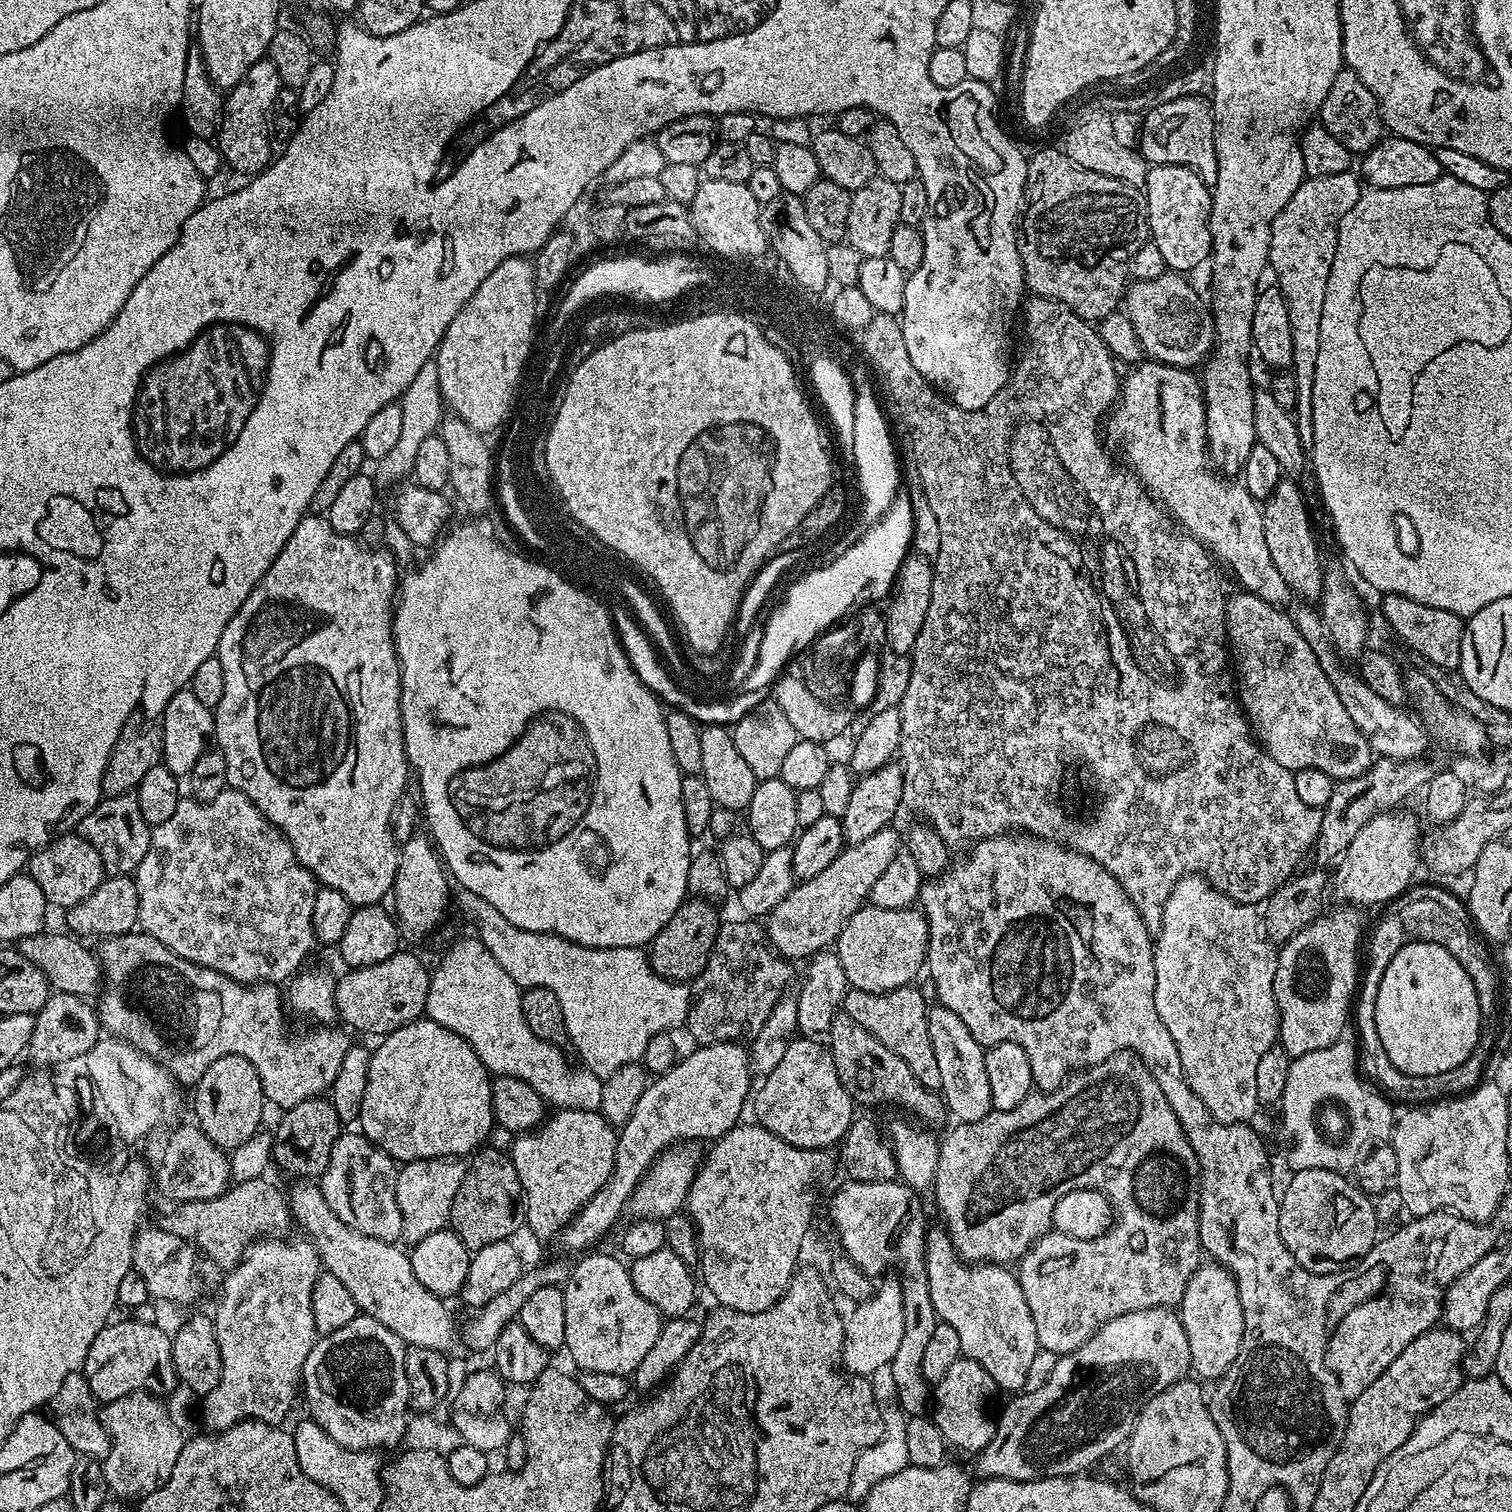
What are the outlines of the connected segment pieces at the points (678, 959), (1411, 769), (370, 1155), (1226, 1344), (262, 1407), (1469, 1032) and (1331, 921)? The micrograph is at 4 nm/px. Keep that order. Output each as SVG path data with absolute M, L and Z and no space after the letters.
M704 898L685 899L674 918L670 918L670 922L662 926L662 930L658 930L658 934L646 948L650 966L658 975L667 980L681 982L695 980L696 975L706 966L722 923L722 916L716 913L716 908L715 903Z
M1385 756L1373 759L1369 766L1358 778L1339 781L1330 794L1330 802L1322 810L1320 817L1320 837L1314 845L1315 863L1328 866L1339 861L1344 851L1354 842L1358 830L1383 812L1390 812L1401 807L1400 804L1407 796L1412 796L1416 791L1421 791L1422 776L1420 780L1419 759L1391 760Z
M345 1131L330 1150L330 1162L318 1183L326 1198L326 1206L334 1210L346 1226L378 1238L387 1244L396 1244L403 1237L402 1212L398 1210L396 1193L397 1161L359 1131Z
M1215 1262L1201 1263L1186 1286L1186 1294L1178 1305L1178 1315L1190 1342L1191 1371L1197 1372L1195 1375L1201 1381L1219 1381L1234 1358L1238 1358L1244 1333L1242 1302L1231 1272Z
M260 1238L257 1239L254 1243L251 1243L248 1246L247 1250L244 1253L244 1256L241 1258L239 1264L234 1264L232 1268L227 1269L226 1275L228 1276L224 1280L224 1285L220 1288L220 1301L216 1304L216 1312L214 1311L214 1319L216 1321L216 1337L218 1338L218 1348L220 1353L222 1354L222 1374L218 1378L218 1386L214 1386L214 1390L210 1390L207 1396L203 1397L202 1404L204 1404L204 1424L209 1433L221 1432L222 1430L229 1428L230 1426L234 1426L240 1420L264 1420L268 1424L279 1425L280 1420L284 1420L288 1416L288 1411L292 1408L292 1403L295 1402L296 1396L298 1400L298 1393L301 1391L302 1384L301 1380L304 1374L304 1363L306 1362L306 1358L310 1354L310 1350L316 1345L318 1339L318 1333L316 1331L316 1327L314 1326L314 1310L312 1309L312 1287L314 1286L314 1282L316 1279L322 1275L322 1265L320 1262L320 1255L316 1252L316 1247L312 1244L311 1240L307 1238L299 1238L300 1240L276 1240L277 1238Z
M1414 942L1392 953L1374 1011L1386 1058L1410 1075L1441 1074L1459 1066L1481 1043L1480 1003L1462 962L1437 944Z
M1340 906L1337 912L1325 911L1314 922L1310 922L1304 928L1298 930L1286 943L1279 945L1276 957L1276 973L1274 974L1274 998L1276 999L1276 1009L1280 1015L1280 1031L1278 1033L1279 1047L1288 1053L1289 1057L1295 1058L1302 1054L1310 1054L1310 1050L1322 1050L1330 1046L1334 1041L1341 1039L1345 1035L1344 1027L1350 1024L1350 1009L1354 1004L1354 993L1358 988L1358 964L1356 968L1356 955L1360 952L1360 916L1355 907Z

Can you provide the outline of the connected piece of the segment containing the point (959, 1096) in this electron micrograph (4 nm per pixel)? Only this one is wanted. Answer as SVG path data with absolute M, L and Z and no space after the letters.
M939 1003L929 1007L928 1025L930 1042L934 1046L934 1058L938 1058L938 1074L942 1074L938 1091L944 1098L949 1117L961 1124L986 1118L986 1114L994 1109L990 1098L990 1077L986 1074L985 1045L978 1043L974 1034L966 1030L966 1022L962 1022L962 1018L954 1014L954 1010L946 1010L946 1006Z

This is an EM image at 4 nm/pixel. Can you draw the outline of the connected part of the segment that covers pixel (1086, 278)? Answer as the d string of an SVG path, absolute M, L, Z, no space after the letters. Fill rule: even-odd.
M1056 147L1044 148L1033 156L1031 153L1028 160L1026 200L1027 204L1018 224L1018 243L1027 291L1033 296L1045 296L1062 302L1089 322L1099 322L1117 311L1129 279L1130 258L1134 250L1149 239L1148 207L1143 191L1135 184L1127 184L1118 178L1078 167ZM1043 236L1052 236L1056 245L1053 248L1043 248L1040 245Z

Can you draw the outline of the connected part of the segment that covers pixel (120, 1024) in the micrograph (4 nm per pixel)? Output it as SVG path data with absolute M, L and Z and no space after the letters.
M133 930L125 936L110 936L101 939L99 944L102 991L98 996L98 1015L103 1031L132 1044L161 1064L180 1086L195 1086L208 1067L218 1062L218 1058L226 1058L226 1054L238 1054L250 1060L261 1078L265 1101L269 1105L277 1104L280 1110L298 1106L298 1102L311 1096L327 1093L334 1078L338 1078L342 1058L346 1058L350 1046L349 1033L343 1027L312 1026L309 1032L287 1036L284 1033L286 1000L277 985L239 984L220 972L174 954L174 950L162 946L158 938L143 930Z

